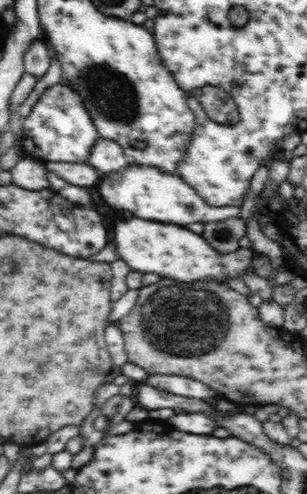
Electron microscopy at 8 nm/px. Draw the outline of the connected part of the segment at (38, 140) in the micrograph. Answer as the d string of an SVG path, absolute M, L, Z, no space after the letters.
M65 83L48 85L43 89L38 101L31 109L30 114L23 121L22 152L26 157L38 161L50 161L61 163L86 163L95 141L99 138L99 132L91 121L87 108L83 105L83 97L79 97L73 89Z

